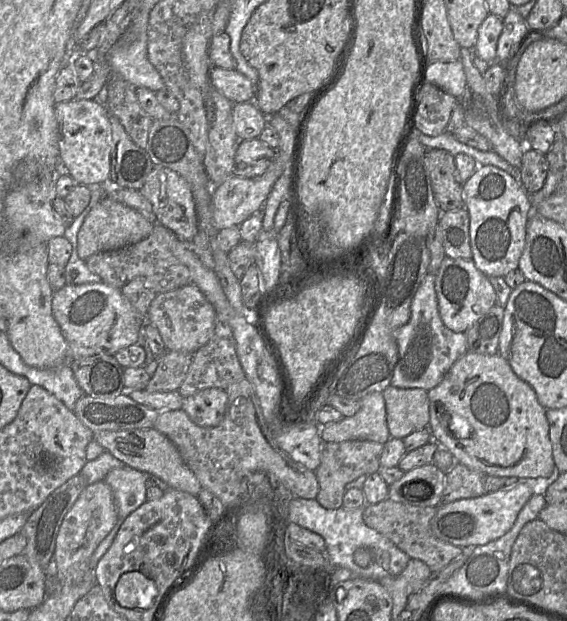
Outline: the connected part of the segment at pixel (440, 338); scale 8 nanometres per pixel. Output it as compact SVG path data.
M426 274L412 299L409 321L395 332L398 362L394 368L390 386L400 389L420 388L428 392L439 385L453 364L467 352L466 334L451 331L440 318L435 291L435 277L435 274Z

